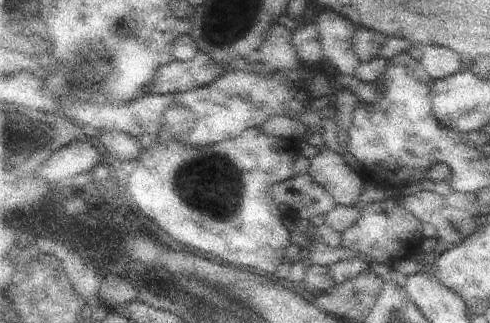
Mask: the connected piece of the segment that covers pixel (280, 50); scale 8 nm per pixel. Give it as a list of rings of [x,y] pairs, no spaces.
[[[278,22],[272,25],[259,48],[260,62],[278,71],[298,69],[301,58],[294,48],[292,35],[293,31]]]

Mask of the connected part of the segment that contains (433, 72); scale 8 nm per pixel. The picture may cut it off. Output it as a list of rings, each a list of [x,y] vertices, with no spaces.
[[[422,44],[418,47],[423,52],[421,63],[434,80],[461,73],[468,68],[460,60],[458,52],[450,48],[436,46],[436,44]]]

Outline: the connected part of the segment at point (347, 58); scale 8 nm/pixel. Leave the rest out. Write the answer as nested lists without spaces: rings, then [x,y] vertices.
[[[330,8],[318,13],[316,20],[323,54],[332,61],[332,65],[338,72],[356,77],[357,66],[361,62],[353,53],[351,40],[354,26],[352,22]]]

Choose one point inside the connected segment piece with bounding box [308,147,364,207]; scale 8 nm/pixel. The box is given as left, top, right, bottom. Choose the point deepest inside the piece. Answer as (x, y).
(345, 186)

